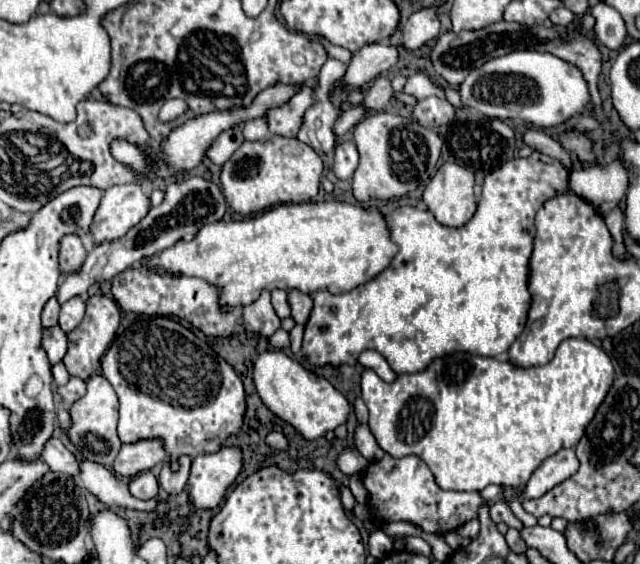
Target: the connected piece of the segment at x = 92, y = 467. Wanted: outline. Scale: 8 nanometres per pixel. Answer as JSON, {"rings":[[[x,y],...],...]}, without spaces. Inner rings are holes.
{"rings":[[[82,462],[80,480],[88,492],[92,492],[96,498],[100,498],[104,504],[110,504],[110,506],[124,506],[124,508],[150,512],[158,504],[158,500],[148,500],[148,502],[136,500],[128,492],[128,484],[114,472],[106,470],[102,464]]]}

